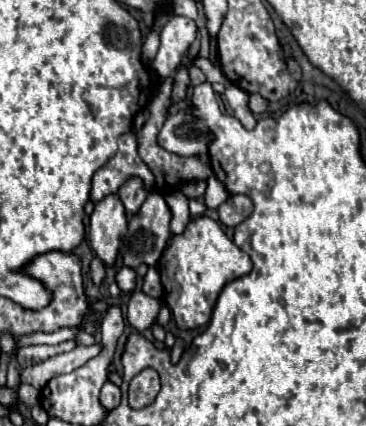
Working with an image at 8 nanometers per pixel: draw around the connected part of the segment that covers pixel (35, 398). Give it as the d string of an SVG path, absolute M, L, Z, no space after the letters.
M21 384L18 389L18 399L29 407L40 403L41 393L29 384Z

